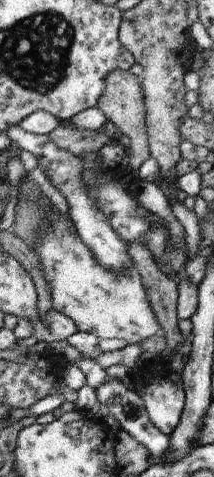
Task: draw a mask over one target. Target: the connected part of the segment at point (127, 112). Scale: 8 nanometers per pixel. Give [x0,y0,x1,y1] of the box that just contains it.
[98,70,150,173]

